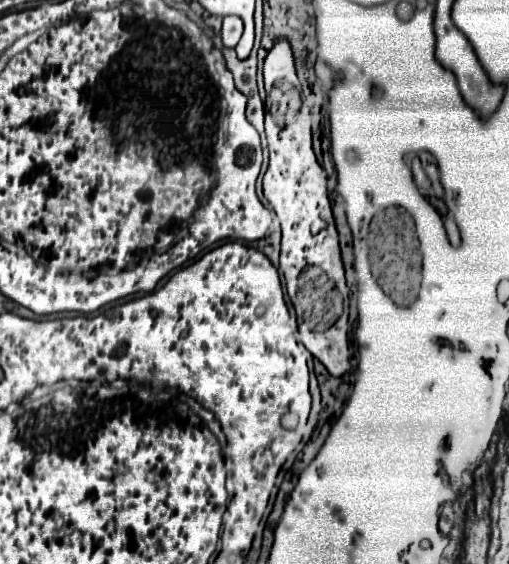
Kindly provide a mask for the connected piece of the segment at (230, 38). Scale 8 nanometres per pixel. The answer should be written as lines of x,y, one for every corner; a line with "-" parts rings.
226,16
224,24
222,24
222,32
220,32
224,48
234,48
238,44
240,36
242,36
242,30
244,30
244,24
242,24
240,18

